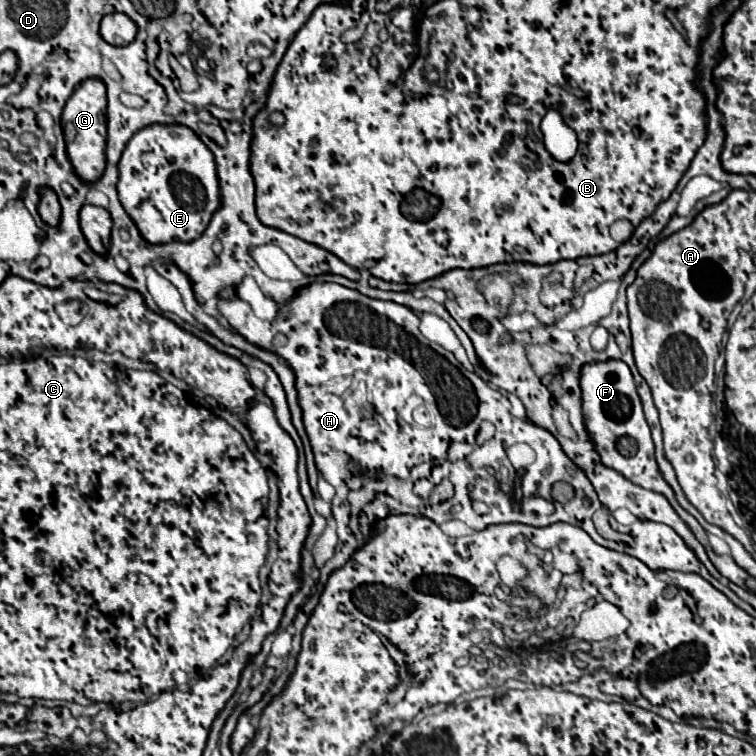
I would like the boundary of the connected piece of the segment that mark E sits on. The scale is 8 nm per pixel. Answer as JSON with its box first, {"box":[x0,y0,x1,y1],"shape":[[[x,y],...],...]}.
{"box":[118,124,220,244],"shape":[[[150,124],[138,130],[128,140],[118,170],[120,170],[118,180],[120,202],[128,212],[128,216],[134,220],[140,236],[150,244],[166,244],[172,240],[192,242],[206,230],[206,222],[212,218],[214,210],[218,210],[220,186],[216,176],[214,154],[196,136],[196,132],[184,124]]]}

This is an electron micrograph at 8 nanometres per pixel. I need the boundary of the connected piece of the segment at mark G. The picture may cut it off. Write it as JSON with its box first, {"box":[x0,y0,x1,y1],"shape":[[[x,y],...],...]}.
{"box":[62,78,106,184],"shape":[[[90,78],[80,84],[80,88],[66,102],[62,114],[62,130],[66,140],[66,152],[76,176],[86,184],[100,180],[106,168],[106,88],[102,86],[102,82]]]}

